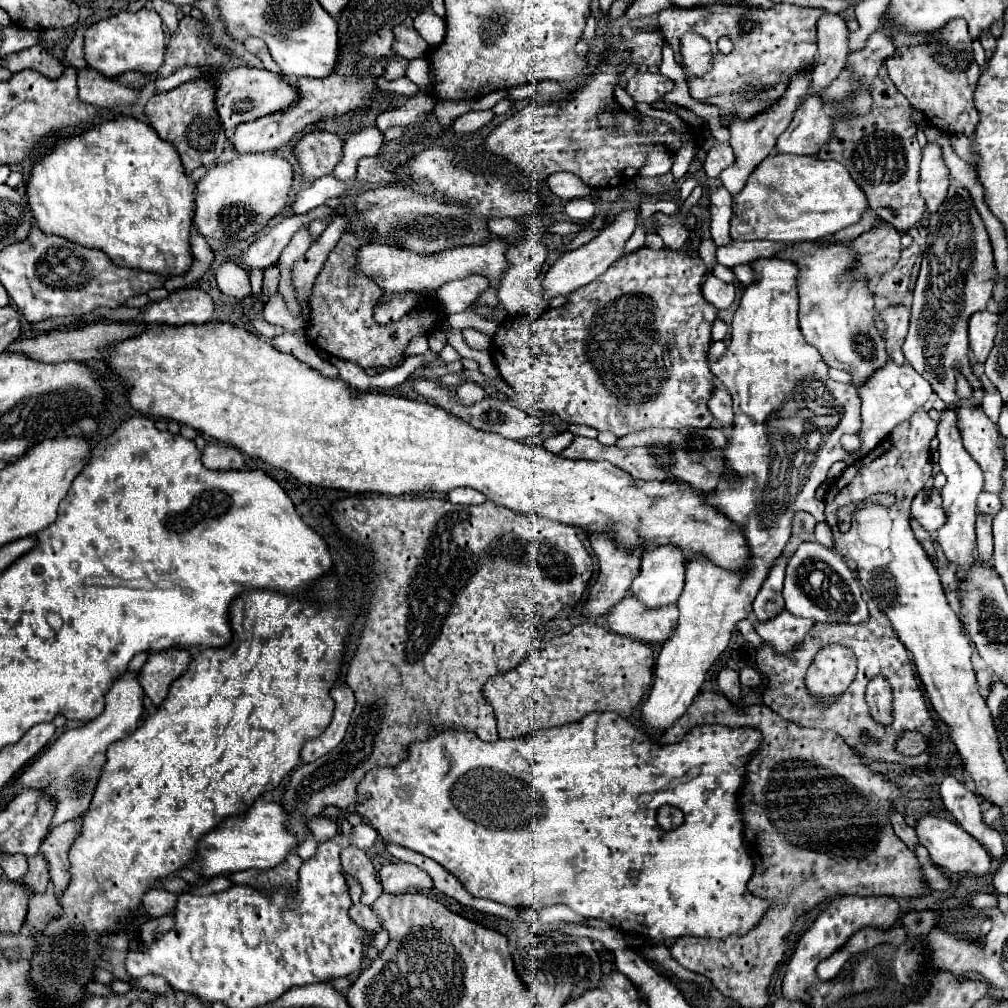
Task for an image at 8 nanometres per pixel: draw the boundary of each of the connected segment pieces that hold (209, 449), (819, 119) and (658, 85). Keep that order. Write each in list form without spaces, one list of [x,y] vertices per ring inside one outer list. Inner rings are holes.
[[[208,442],[202,450],[202,462],[210,470],[242,470],[244,456],[234,446],[222,446],[220,442]]]
[[[820,94],[806,96],[800,108],[796,110],[788,130],[778,138],[776,152],[800,154],[800,156],[816,154],[830,138],[834,118],[836,118],[836,104],[822,102]]]
[[[636,72],[632,80],[628,80],[628,94],[634,98],[634,102],[648,102],[654,104],[656,100],[662,100],[666,92],[672,90],[672,82],[668,78],[658,78],[656,74],[640,74]]]

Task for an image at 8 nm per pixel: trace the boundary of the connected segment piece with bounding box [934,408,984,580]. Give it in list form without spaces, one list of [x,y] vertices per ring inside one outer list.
[[[950,408],[942,412],[942,418],[938,422],[938,440],[940,440],[940,470],[946,476],[946,484],[942,488],[942,500],[944,500],[944,512],[946,512],[946,524],[934,534],[938,544],[942,546],[946,558],[958,566],[958,578],[962,580],[964,572],[974,566],[974,548],[976,548],[976,498],[980,490],[984,488],[984,476],[980,472],[980,466],[968,456],[966,448],[960,440],[960,430],[956,428],[956,412]]]

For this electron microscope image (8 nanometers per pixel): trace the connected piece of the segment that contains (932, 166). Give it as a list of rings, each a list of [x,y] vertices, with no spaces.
[[[928,142],[922,152],[920,164],[920,194],[926,200],[926,208],[934,214],[944,202],[948,190],[948,166],[942,160],[942,150],[938,144]]]

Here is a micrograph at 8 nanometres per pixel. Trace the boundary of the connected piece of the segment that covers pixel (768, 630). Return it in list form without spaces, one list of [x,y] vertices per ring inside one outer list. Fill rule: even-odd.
[[[788,610],[780,612],[776,618],[764,622],[754,622],[754,630],[760,634],[762,640],[770,642],[776,652],[790,654],[796,646],[796,642],[802,642],[806,632],[812,628],[812,620],[800,618],[790,614]]]

